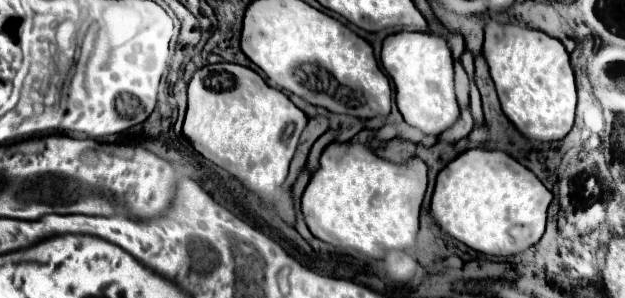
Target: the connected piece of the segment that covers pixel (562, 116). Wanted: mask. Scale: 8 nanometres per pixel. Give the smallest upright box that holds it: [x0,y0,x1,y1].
[482,21,576,141]

